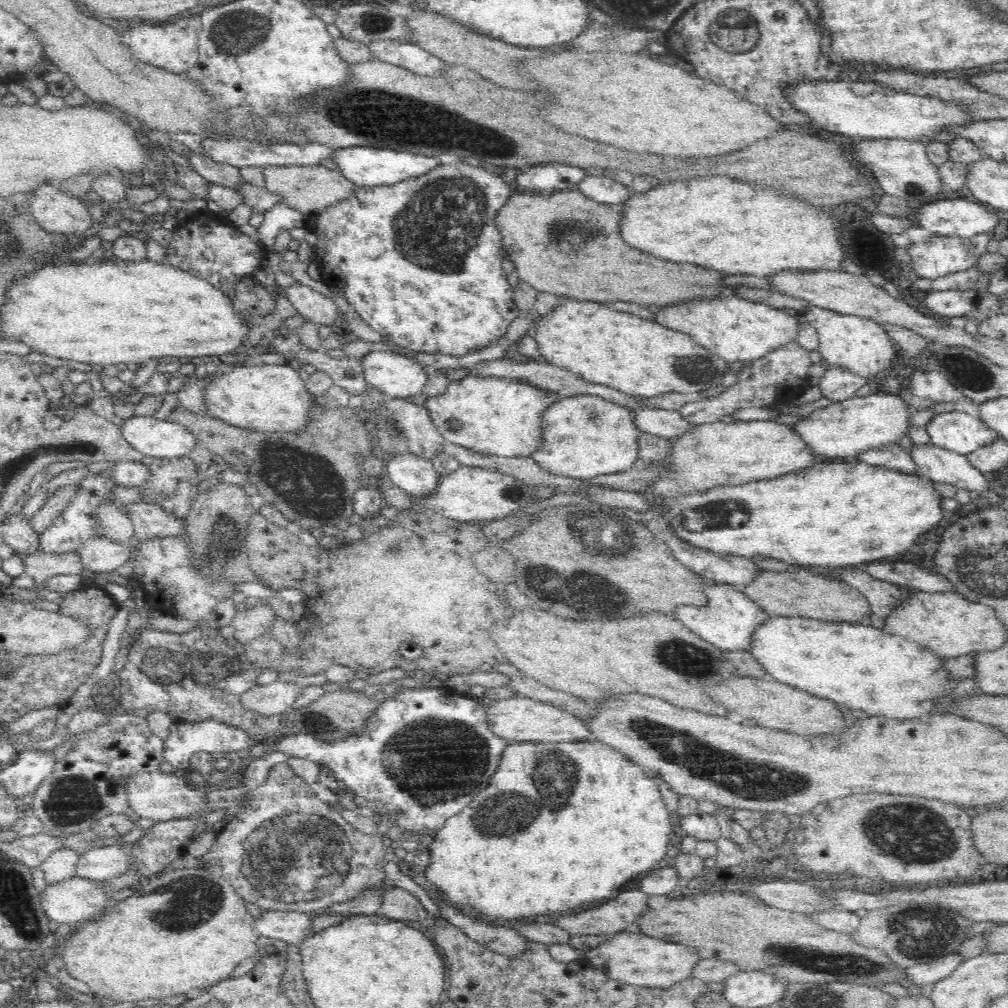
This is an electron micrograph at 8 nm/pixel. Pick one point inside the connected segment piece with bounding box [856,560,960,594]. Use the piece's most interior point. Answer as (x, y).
(909, 576)

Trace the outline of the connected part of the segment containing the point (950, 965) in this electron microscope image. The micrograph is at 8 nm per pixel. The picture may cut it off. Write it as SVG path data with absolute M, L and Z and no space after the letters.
M960 954L935 959L933 962L906 968L908 978L912 983L922 986L926 989L948 978L956 968L960 967L966 960Z

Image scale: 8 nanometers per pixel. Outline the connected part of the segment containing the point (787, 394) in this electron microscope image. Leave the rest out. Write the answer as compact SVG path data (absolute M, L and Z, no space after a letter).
M798 342L791 343L774 353L767 354L765 358L754 360L746 368L742 368L737 373L736 382L724 388L718 396L702 397L696 402L685 405L679 412L684 419L700 425L718 422L724 416L732 416L738 410L746 410L746 408L774 409L776 406L796 400L811 387L808 372L812 364L810 352Z

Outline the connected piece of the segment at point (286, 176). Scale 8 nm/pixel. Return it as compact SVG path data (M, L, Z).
M265 166L263 168L265 188L282 196L282 203L296 207L309 215L336 206L338 202L356 194L359 186L346 178L342 171L322 166Z

